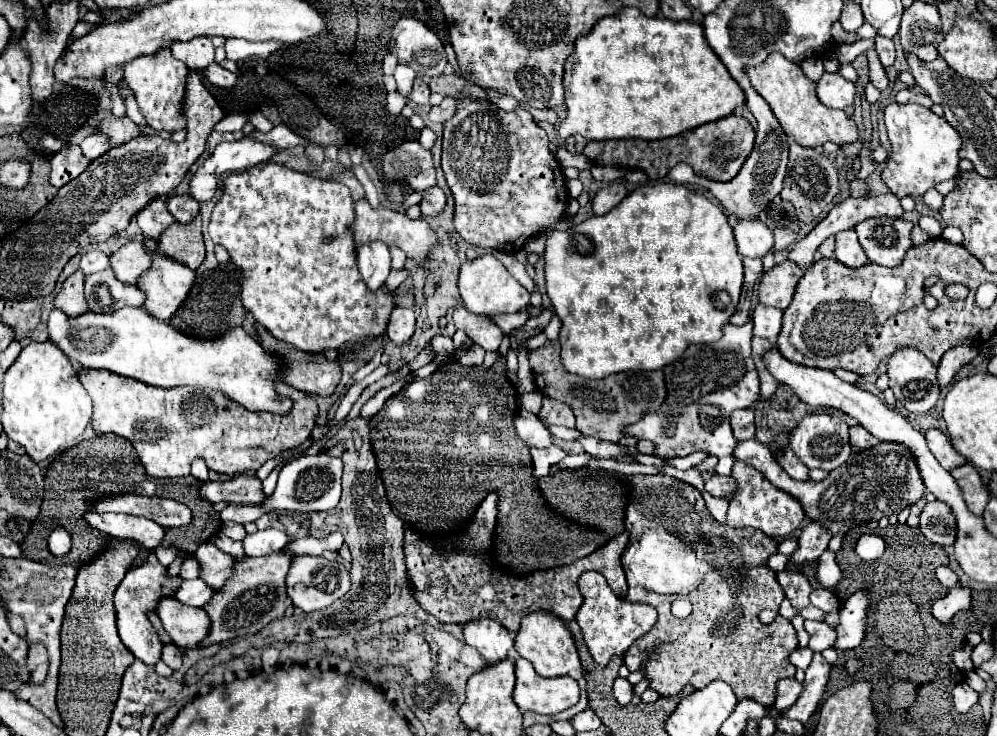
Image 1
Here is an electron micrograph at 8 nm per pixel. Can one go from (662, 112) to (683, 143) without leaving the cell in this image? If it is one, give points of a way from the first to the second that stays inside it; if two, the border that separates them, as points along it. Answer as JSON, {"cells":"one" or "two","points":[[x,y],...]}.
{"cells":"two","points":[[632,138],[651,141],[663,140],[664,138],[672,138],[672,136],[683,134],[698,126],[716,121]]}

